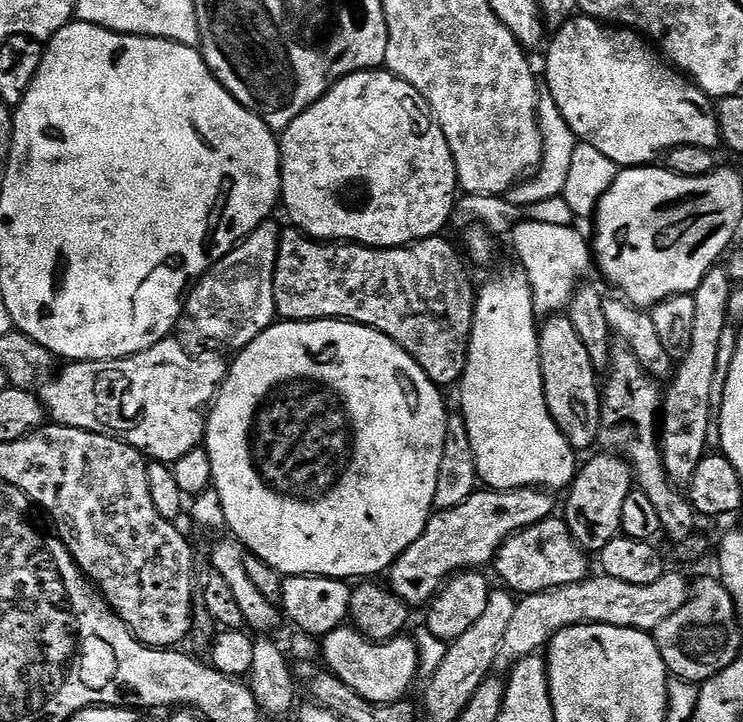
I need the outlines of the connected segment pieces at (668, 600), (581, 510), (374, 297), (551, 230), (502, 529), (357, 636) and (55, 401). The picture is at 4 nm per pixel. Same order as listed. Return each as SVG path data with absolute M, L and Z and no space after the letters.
M672 570L665 571L664 576L650 586L630 586L630 582L618 582L618 578L603 574L595 576L570 586L525 595L517 603L514 618L506 629L506 638L502 638L495 667L511 669L522 658L537 655L555 632L575 624L609 624L655 630L659 624L666 622L666 618L670 618L670 614L682 610L690 595L690 580L688 584L682 573Z
M603 455L596 456L585 464L583 461L576 479L570 485L568 501L565 504L563 501L562 504L564 523L567 524L573 538L588 554L598 554L606 546L606 542L621 535L622 508L626 506L626 498L634 490L632 465L621 456Z
M295 226L285 227L280 238L280 249L278 250L276 273L274 274L276 315L281 321L350 320L354 324L365 324L367 328L373 328L382 334L386 334L394 343L402 346L402 350L406 350L406 354L410 354L410 358L414 358L414 362L418 362L418 366L422 366L425 374L438 386L445 386L444 384L459 385L460 380L464 376L466 362L468 361L468 347L472 337L472 319L476 313L476 297L478 292L475 287L472 289L472 280L468 277L468 268L464 265L465 257L462 255L462 252L462 257L460 257L459 250L450 241L444 239L443 235L428 236L425 240L415 240L413 244L404 244L400 248L370 248L367 244L354 244L351 242L341 243L337 247L332 242L321 242L312 239L312 237L304 235Z
M521 218L511 230L510 240L513 250L520 255L522 270L528 275L537 317L563 313L581 283L580 271L593 267L594 252L589 237L587 240L572 224L554 225Z
M511 488L510 490L477 490L473 496L466 498L462 506L454 506L445 512L437 511L430 519L426 530L412 543L405 552L394 561L391 568L386 573L387 583L390 585L394 594L402 598L410 606L416 604L427 605L444 587L446 581L465 571L480 570L485 566L491 565L496 556L500 553L502 545L521 532L524 528L534 526L543 520L553 519L555 510L558 508L556 500L551 491L542 488Z
M341 626L335 628L322 640L322 652L324 648L323 663L327 665L333 675L337 676L346 686L353 688L362 698L368 699L376 704L393 704L396 701L403 701L411 690L412 683L416 680L416 672L421 671L420 648L412 640L407 640L407 635L401 634L395 640L381 642L379 640L369 640L361 632L357 632L351 626Z
M169 338L158 342L154 346L150 346L150 350L139 352L133 356L127 356L121 360L82 360L79 362L65 363L63 367L64 369L62 369L60 373L57 371L51 378L45 379L43 381L43 384L45 383L44 389L39 389L38 392L39 398L44 404L45 413L47 413L55 423L62 424L66 428L81 428L87 432L100 432L103 436L114 436L116 439L124 441L124 443L130 445L132 448L137 448L139 452L144 453L145 457L171 466L176 463L178 458L182 458L182 454L190 454L190 450L201 447L202 441L206 436L206 421L210 405L215 401L216 393L220 391L220 386L224 382L224 377L228 374L230 364L227 359L224 361L222 357L215 356L212 352L204 352L201 356L191 356L191 354L176 341L176 338Z

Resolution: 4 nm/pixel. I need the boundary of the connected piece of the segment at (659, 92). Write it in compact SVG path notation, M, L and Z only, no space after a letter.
M583 14L565 19L555 32L552 45L551 40L547 45L546 92L554 98L577 141L602 150L602 154L621 169L651 165L655 156L663 157L678 146L693 144L699 148L715 149L721 143L713 97L706 95L683 72L673 67L641 33L609 26Z

